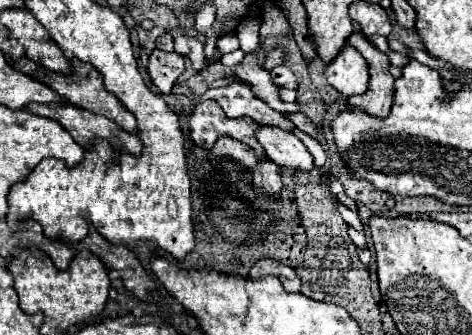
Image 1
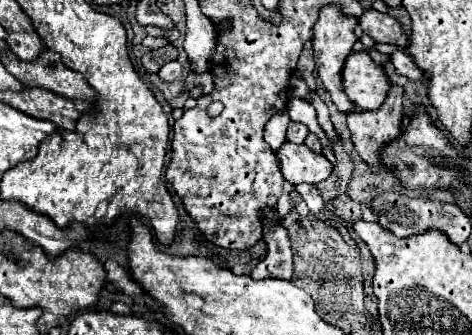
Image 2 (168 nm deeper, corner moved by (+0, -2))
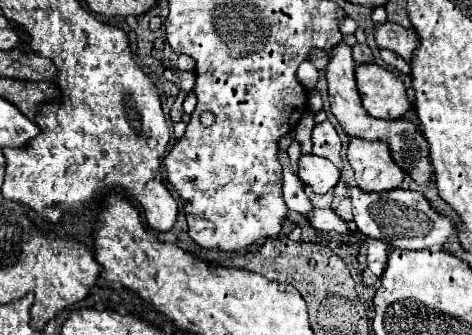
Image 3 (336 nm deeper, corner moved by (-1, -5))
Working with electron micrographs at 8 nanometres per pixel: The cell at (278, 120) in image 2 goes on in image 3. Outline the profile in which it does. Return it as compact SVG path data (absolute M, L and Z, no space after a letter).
M279 153L279 161L283 165L283 195L285 195L285 203L291 211L297 213L311 213L313 205L309 201L309 197L305 195L305 185L301 183L299 177L295 177L289 169L289 157L287 153Z

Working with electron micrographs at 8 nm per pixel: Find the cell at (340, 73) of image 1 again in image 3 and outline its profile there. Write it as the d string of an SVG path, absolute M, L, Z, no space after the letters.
M367 63L367 65L357 65L355 77L363 107L371 117L395 121L403 117L411 107L403 81L391 71Z

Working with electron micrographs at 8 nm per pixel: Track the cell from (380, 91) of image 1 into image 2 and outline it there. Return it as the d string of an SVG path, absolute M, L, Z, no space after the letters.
M390 84L390 92L378 110L362 110L348 114L352 142L358 154L372 166L372 170L382 168L378 158L382 146L400 134L402 100L404 88L398 84Z

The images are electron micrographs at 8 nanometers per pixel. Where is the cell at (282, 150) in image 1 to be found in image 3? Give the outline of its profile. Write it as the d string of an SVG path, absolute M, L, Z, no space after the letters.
M301 155L299 159L299 179L309 185L317 195L327 193L339 183L341 171L325 157Z

